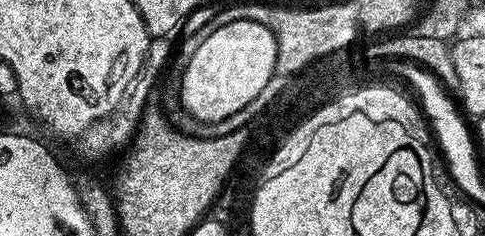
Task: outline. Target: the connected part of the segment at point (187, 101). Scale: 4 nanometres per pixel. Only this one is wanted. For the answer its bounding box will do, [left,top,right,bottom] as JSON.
[181,21,277,122]

